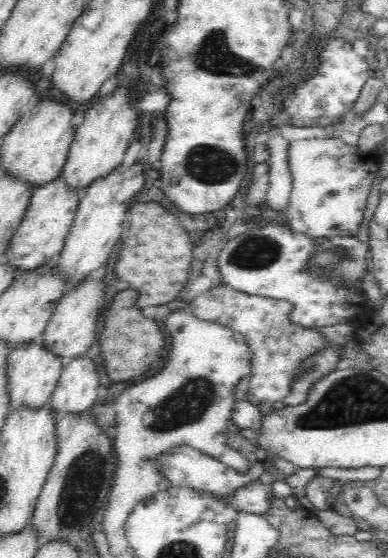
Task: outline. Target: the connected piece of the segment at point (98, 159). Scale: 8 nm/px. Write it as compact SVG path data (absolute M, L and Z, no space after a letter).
M125 88L114 91L102 102L96 101L84 116L83 122L75 127L72 141L69 143L66 163L62 167L60 178L64 186L76 195L84 193L98 179L114 174L123 161L127 148L133 141L134 129L138 126L139 115L130 105L130 96Z

